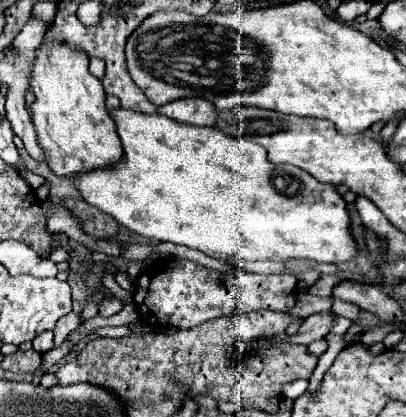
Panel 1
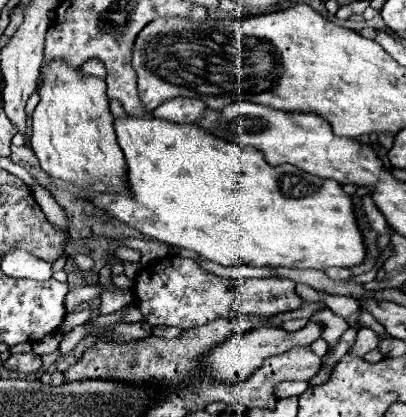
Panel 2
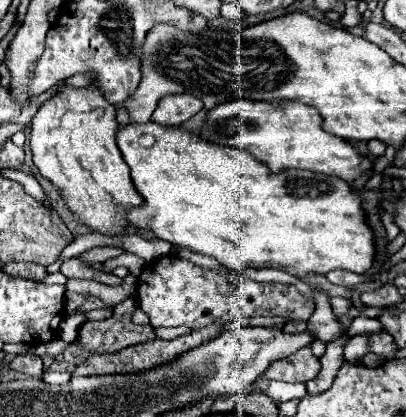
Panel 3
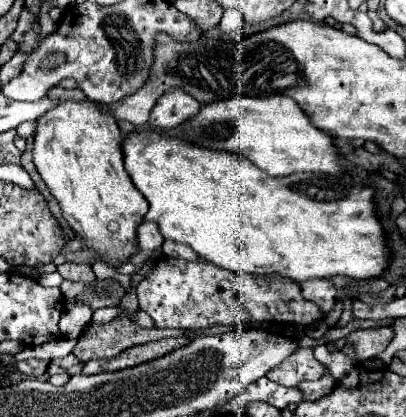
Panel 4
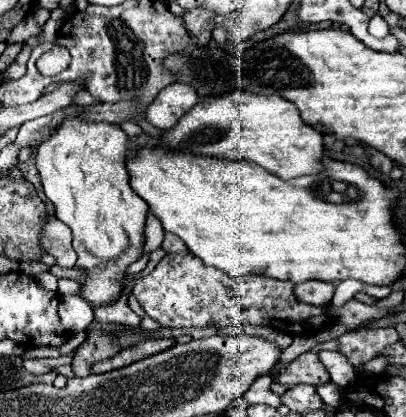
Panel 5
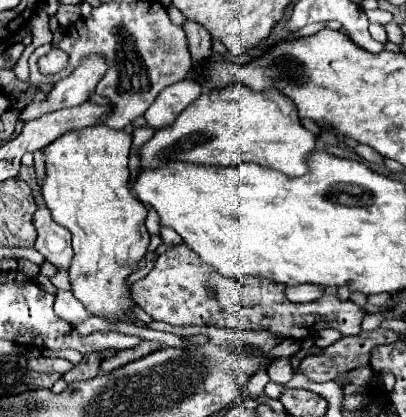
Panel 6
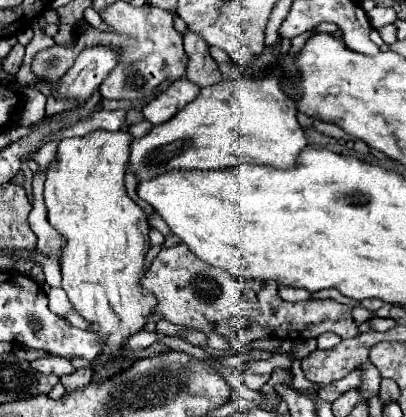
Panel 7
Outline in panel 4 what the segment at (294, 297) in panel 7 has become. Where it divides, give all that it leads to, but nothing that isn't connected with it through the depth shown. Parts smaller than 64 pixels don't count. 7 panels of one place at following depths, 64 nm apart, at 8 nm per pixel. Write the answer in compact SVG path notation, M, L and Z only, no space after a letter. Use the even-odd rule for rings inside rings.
M308 280L304 284L300 284L302 288L302 294L316 302L316 304L322 304L322 302L334 302L336 300L336 288L330 280Z

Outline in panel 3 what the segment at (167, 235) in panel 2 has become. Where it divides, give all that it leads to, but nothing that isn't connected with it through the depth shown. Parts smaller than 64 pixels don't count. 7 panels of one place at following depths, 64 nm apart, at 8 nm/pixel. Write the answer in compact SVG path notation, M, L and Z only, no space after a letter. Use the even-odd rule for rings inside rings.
M152 120L144 124L132 122L128 126L120 126L116 140L122 148L126 164L130 166L134 188L144 198L142 206L132 206L128 210L126 220L140 230L152 232L160 240L212 256L222 266L232 270L244 270L250 266L278 268L294 276L304 276L308 272L328 274L336 268L364 274L372 266L372 230L364 222L360 198L352 194L350 186L340 178L296 168L286 168L272 174L264 162L256 160L248 152L206 142L184 128L164 126ZM144 136L152 136L154 142L144 146Z

